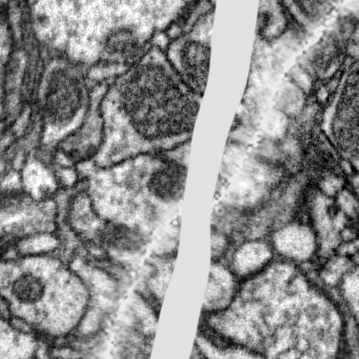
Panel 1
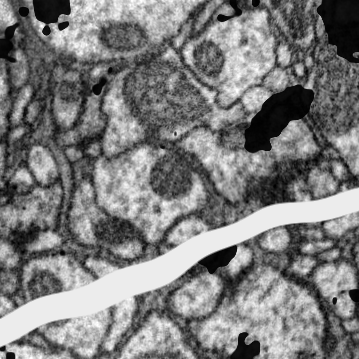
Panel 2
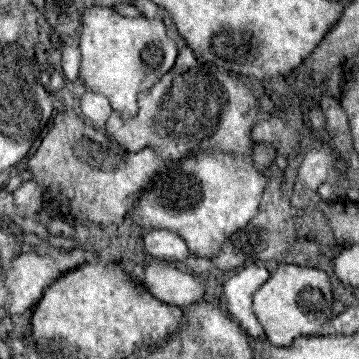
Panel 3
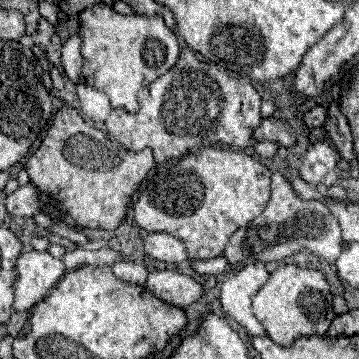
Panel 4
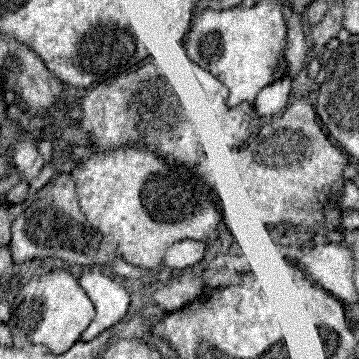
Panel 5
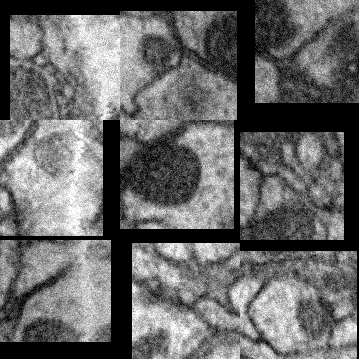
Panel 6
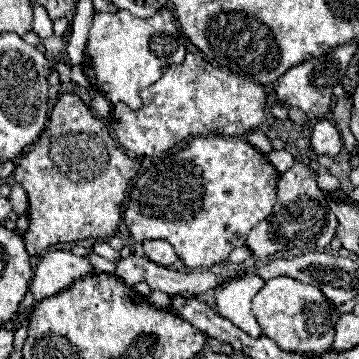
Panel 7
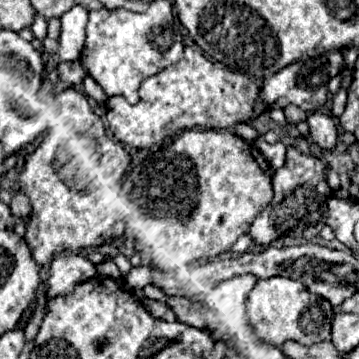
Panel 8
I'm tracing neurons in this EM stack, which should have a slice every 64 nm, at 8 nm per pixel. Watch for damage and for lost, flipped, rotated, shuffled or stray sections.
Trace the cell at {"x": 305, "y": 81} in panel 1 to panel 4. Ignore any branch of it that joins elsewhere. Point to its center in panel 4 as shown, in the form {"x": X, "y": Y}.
{"x": 72, "y": 60}

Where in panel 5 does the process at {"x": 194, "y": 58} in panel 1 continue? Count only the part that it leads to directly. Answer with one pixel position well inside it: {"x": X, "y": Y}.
{"x": 241, "y": 47}

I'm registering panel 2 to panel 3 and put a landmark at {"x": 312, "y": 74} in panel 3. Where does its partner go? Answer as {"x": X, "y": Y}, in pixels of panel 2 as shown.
{"x": 41, "y": 63}

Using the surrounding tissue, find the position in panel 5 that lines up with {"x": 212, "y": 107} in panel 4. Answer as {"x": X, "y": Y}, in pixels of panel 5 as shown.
{"x": 132, "y": 113}

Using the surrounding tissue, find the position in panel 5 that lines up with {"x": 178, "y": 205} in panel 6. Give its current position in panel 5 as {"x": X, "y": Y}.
{"x": 161, "y": 227}

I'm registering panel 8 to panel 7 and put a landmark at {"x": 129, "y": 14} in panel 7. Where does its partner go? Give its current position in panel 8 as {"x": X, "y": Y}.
{"x": 124, "y": 9}

